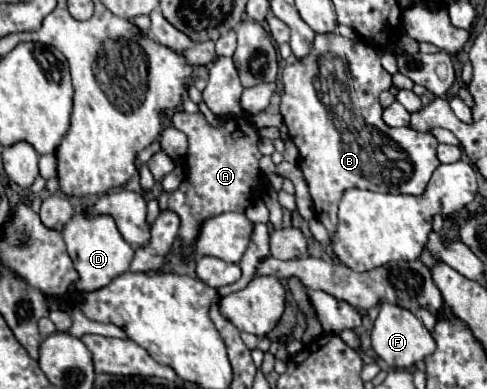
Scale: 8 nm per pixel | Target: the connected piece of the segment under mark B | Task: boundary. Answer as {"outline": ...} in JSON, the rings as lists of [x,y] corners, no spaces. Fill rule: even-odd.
{"outline":[[[316,35],[312,53],[300,59],[292,67],[282,71],[284,95],[280,103],[280,113],[284,125],[288,127],[290,139],[300,151],[304,161],[298,161],[304,179],[310,187],[310,197],[316,207],[318,221],[330,231],[338,225],[338,203],[346,189],[370,189],[378,193],[408,193],[422,195],[434,169],[440,165],[436,157],[438,141],[432,133],[418,133],[412,129],[390,129],[382,121],[382,107],[378,95],[392,87],[392,75],[380,65],[380,55],[374,47],[362,41],[350,41],[342,35]]]}

